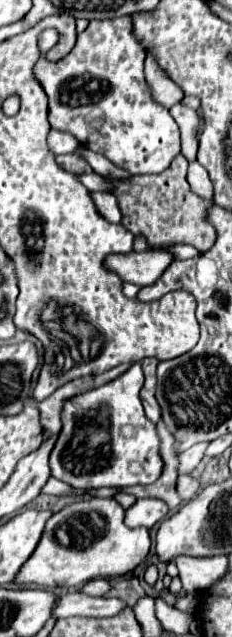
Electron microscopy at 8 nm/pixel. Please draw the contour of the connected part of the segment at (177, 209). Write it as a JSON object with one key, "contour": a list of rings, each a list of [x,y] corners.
{"contour":[[[176,155],[174,163],[158,175],[134,175],[128,179],[112,179],[104,177],[112,183],[112,193],[118,199],[122,211],[122,225],[130,229],[134,235],[144,235],[150,245],[166,245],[166,243],[188,243],[196,247],[200,253],[206,253],[214,241],[214,227],[206,225],[206,207],[208,201],[194,195],[186,181],[188,161],[184,155]]]}

